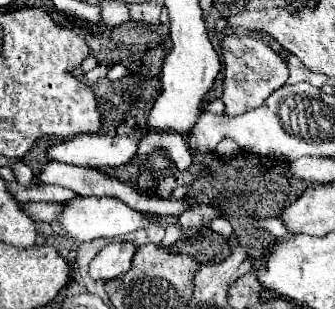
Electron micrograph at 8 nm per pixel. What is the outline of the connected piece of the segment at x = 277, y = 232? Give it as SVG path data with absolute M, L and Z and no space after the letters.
M253 217L252 222L255 227L266 230L274 237L285 238L289 236L286 226L278 218L260 220L258 217Z

